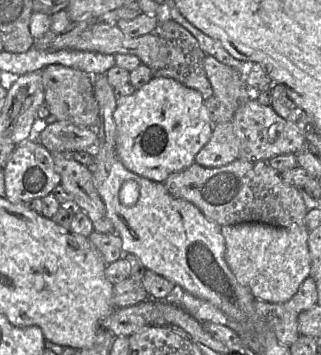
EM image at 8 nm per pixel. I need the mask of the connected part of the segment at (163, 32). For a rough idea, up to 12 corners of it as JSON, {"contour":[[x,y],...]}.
{"contour":[[172,19],[154,33],[153,77],[199,91],[213,88],[195,37]]}

